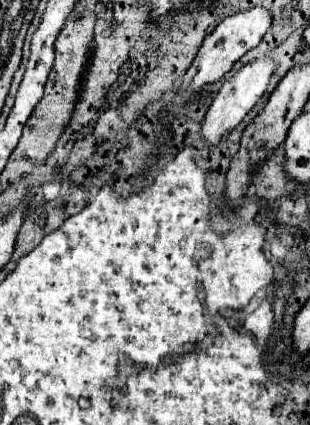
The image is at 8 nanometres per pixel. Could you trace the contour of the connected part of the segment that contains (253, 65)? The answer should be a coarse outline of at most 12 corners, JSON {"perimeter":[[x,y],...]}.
{"perimeter":[[274,59],[240,67],[214,97],[202,133],[216,145],[266,93]]}

